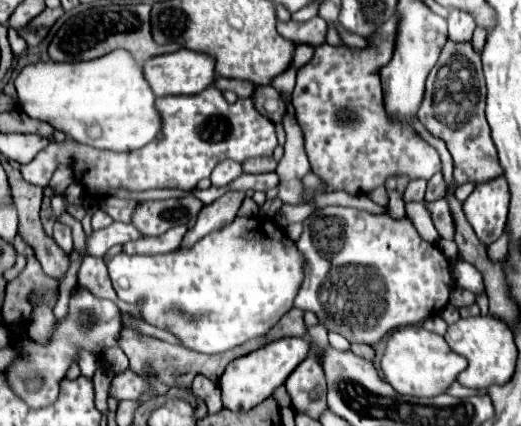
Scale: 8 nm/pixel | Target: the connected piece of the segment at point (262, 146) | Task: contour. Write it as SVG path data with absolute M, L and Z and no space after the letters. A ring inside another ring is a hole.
M215 86L195 96L163 96L157 98L157 108L163 116L163 136L139 150L111 152L77 144L73 140L49 144L35 160L21 166L27 182L47 186L59 164L69 164L75 176L91 196L103 196L109 188L127 188L133 192L151 188L179 188L193 190L199 180L209 178L211 170L221 160L235 160L243 164L249 158L271 156L277 148L275 126L255 110L251 98L239 98L235 104L223 100L221 90Z

